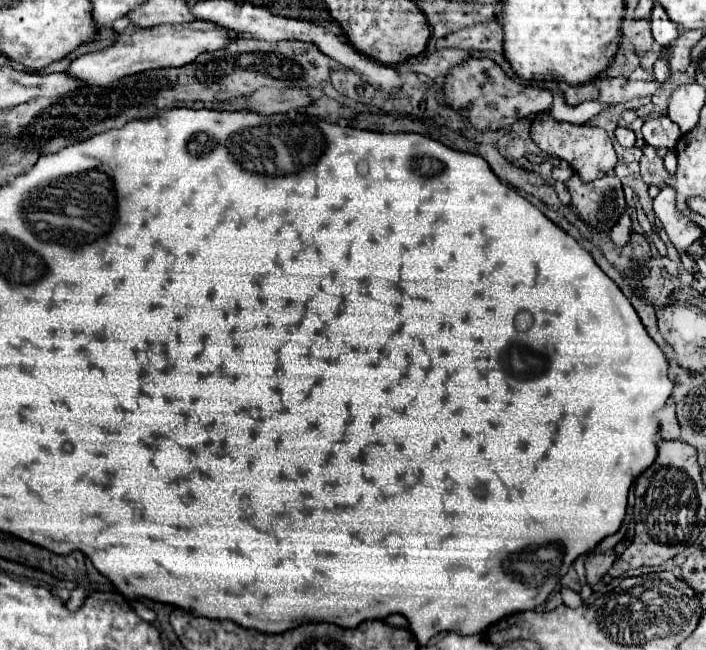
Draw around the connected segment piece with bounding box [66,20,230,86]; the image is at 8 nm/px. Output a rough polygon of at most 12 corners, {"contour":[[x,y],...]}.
{"contour":[[210,22],[120,34],[72,60],[66,74],[108,86],[184,66],[230,42]]}

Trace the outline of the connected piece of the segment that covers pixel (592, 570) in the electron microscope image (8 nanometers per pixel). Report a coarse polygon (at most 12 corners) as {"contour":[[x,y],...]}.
{"contour":[[614,550],[586,558],[586,580],[594,586],[610,570]]}

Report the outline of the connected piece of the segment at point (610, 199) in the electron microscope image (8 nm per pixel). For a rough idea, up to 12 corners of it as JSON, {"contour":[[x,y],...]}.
{"contour":[[614,174],[566,188],[578,216],[608,232],[626,210]]}

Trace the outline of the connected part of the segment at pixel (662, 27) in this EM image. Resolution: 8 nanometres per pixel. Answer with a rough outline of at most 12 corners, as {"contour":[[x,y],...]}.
{"contour":[[660,4],[654,6],[654,42],[666,48],[678,38],[678,26]]}

